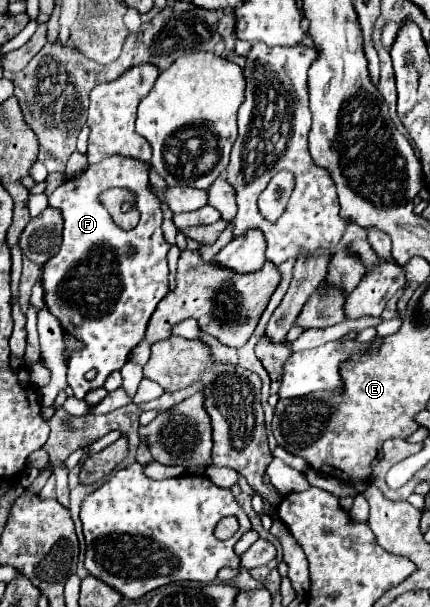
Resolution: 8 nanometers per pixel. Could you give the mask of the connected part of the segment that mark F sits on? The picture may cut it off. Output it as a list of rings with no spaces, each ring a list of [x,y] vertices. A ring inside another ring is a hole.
[[[108,157],[96,165],[88,165],[86,171],[74,179],[66,179],[52,195],[48,195],[48,207],[60,209],[64,219],[64,239],[60,251],[50,257],[40,273],[44,287],[44,303],[50,313],[60,321],[64,333],[72,333],[76,341],[82,341],[82,349],[68,353],[68,385],[74,389],[76,399],[92,389],[104,385],[106,377],[112,371],[122,369],[128,361],[130,351],[142,341],[146,323],[154,313],[158,301],[168,293],[168,263],[166,255],[170,251],[168,241],[162,233],[162,209],[158,199],[150,193],[148,181],[148,163],[130,159],[130,157]],[[110,187],[122,187],[136,195],[134,207],[140,211],[140,223],[132,231],[118,229],[110,213],[98,203],[98,193]]]

